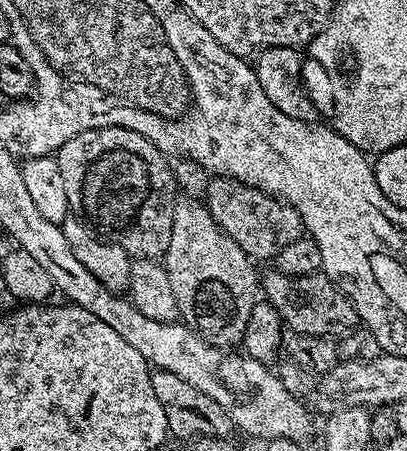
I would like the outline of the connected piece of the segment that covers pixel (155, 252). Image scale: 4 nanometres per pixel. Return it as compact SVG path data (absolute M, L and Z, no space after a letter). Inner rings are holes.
M107 126L101 130L78 132L78 136L66 140L66 144L55 151L54 157L62 171L68 209L73 215L87 222L107 241L119 244L133 259L163 259L164 253L170 248L170 228L174 228L178 187L169 159L153 142L130 128Z

